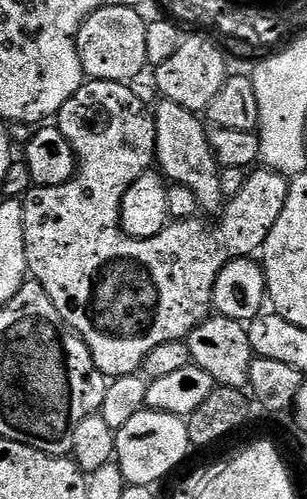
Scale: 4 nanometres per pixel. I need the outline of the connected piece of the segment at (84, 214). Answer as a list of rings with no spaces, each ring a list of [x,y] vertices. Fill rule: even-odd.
[[[88,80],[72,95],[70,102],[66,102],[66,106],[62,106],[62,110],[58,114],[58,127],[60,132],[70,142],[70,146],[76,151],[78,167],[75,176],[64,184],[46,186],[45,188],[37,188],[34,186],[22,198],[24,205],[24,237],[26,238],[28,271],[31,279],[38,281],[46,290],[50,302],[54,302],[54,306],[58,310],[60,317],[63,318],[64,323],[77,336],[84,339],[84,345],[90,350],[92,360],[98,366],[101,374],[109,378],[131,376],[139,373],[143,369],[144,359],[150,354],[150,350],[154,350],[154,346],[162,346],[162,342],[170,342],[171,340],[187,341],[189,334],[203,320],[213,315],[212,295],[214,294],[214,282],[218,278],[218,274],[231,260],[251,257],[263,249],[270,230],[274,230],[274,222],[278,222],[278,214],[282,214],[282,206],[286,206],[290,180],[289,177],[283,176],[281,172],[273,172],[270,168],[261,167],[259,169],[260,172],[253,171],[247,177],[242,188],[238,190],[236,196],[231,197],[230,202],[223,205],[222,215],[219,217],[219,219],[221,218],[220,225],[213,232],[200,221],[200,218],[177,219],[175,222],[169,223],[168,227],[156,234],[154,238],[136,239],[126,234],[124,228],[121,226],[120,203],[126,194],[126,190],[130,190],[130,186],[134,181],[143,172],[147,172],[153,167],[156,158],[155,115],[150,111],[150,108],[147,108],[140,101],[139,94],[127,83],[119,84],[118,82],[110,82],[109,80]]]

